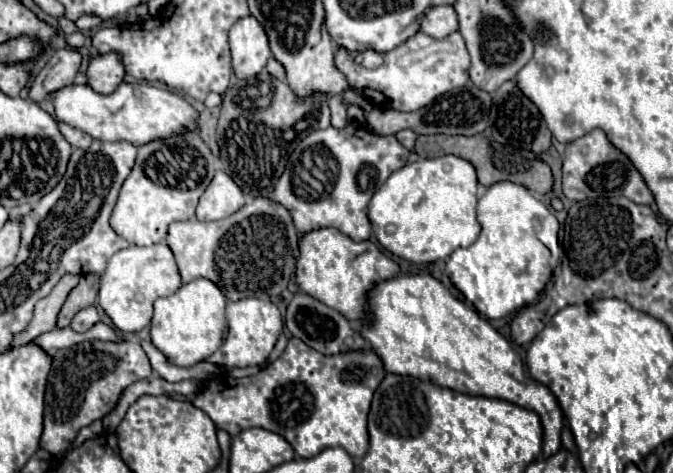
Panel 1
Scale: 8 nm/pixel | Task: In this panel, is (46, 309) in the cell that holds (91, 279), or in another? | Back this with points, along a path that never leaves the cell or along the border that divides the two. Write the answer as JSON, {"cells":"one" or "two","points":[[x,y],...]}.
{"cells":"two","points":[[57,328],[58,315],[70,291],[78,285],[80,275]]}

